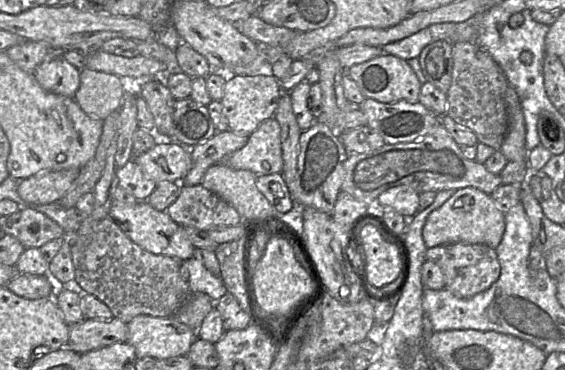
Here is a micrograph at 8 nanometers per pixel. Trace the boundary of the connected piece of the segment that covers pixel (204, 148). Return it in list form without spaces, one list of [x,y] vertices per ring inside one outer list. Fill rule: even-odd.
[[[227,130],[217,132],[212,138],[190,149],[192,166],[181,184],[194,186],[202,183],[205,172],[213,165],[223,162],[230,154],[243,148],[249,136],[237,135]]]

